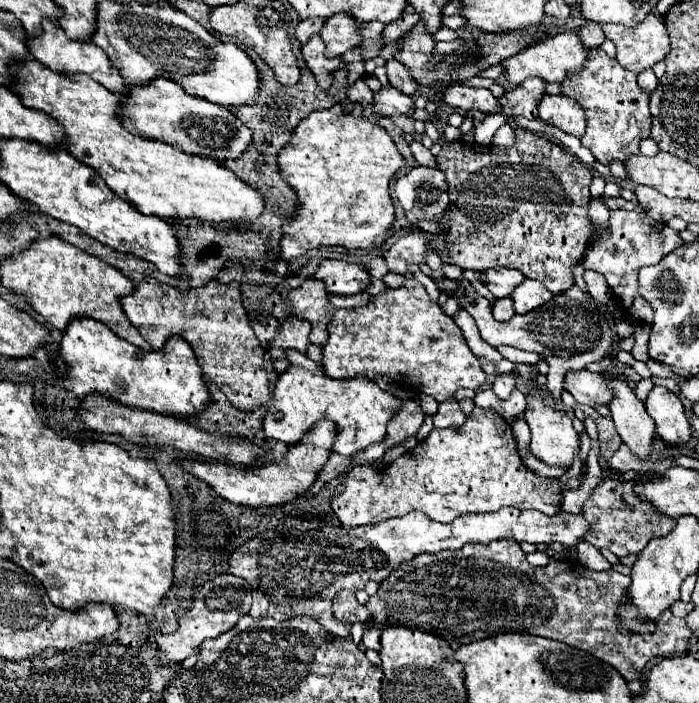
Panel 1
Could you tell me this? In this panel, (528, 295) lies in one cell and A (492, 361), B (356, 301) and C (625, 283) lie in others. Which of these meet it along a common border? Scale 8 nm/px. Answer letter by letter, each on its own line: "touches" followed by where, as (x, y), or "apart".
A: apart
B: apart
C: apart

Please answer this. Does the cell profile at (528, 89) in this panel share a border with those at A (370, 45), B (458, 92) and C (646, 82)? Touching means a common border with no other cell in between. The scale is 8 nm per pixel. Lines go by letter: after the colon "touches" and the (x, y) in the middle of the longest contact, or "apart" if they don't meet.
A: apart
B: touches (500, 104)
C: apart

